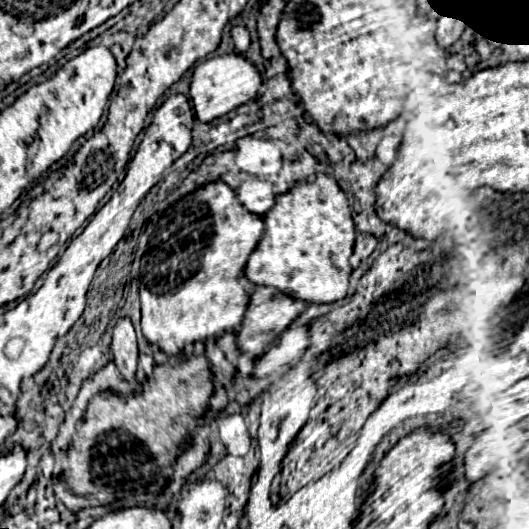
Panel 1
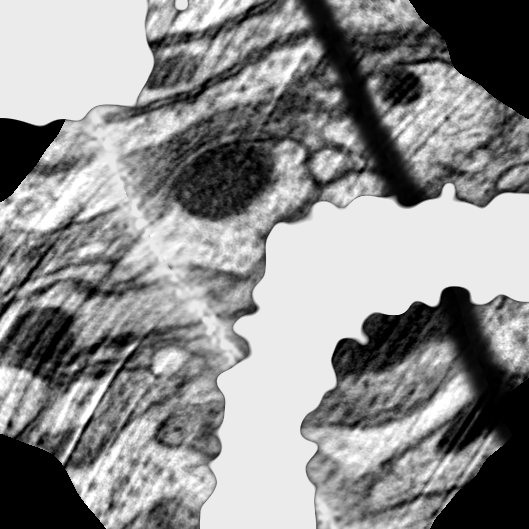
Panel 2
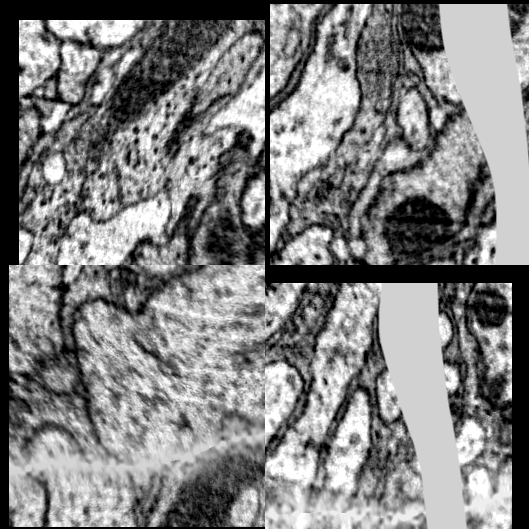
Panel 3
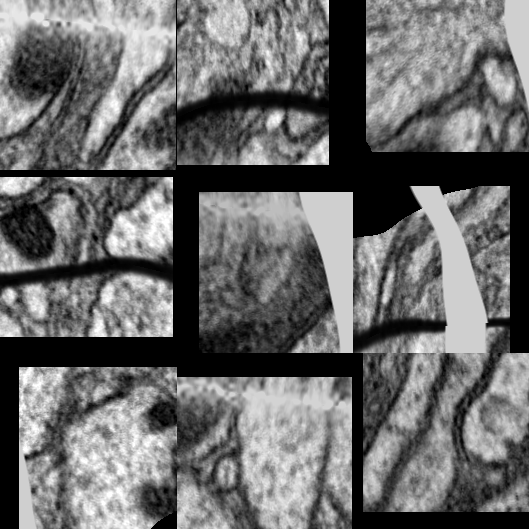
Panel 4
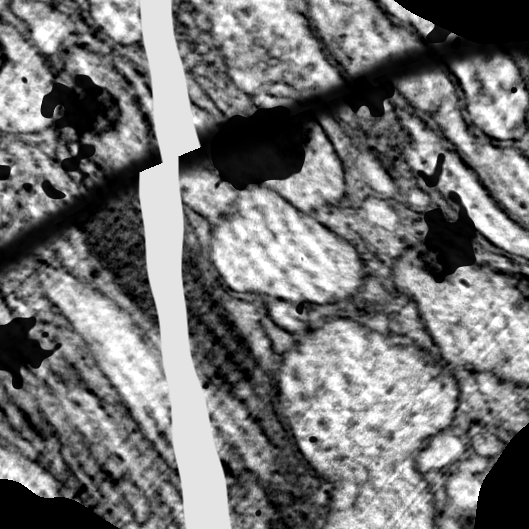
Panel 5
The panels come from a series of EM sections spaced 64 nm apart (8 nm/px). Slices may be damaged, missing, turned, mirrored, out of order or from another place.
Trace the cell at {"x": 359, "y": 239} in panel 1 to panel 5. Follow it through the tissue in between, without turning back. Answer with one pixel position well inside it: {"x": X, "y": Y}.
{"x": 288, "y": 314}

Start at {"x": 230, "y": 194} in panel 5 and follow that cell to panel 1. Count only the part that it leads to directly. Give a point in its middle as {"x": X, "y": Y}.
{"x": 271, "y": 311}

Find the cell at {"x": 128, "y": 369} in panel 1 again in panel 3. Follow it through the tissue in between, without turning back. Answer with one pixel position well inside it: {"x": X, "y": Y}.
{"x": 412, "y": 115}

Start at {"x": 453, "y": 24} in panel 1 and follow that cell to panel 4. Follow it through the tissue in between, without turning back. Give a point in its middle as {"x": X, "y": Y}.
{"x": 516, "y": 134}

